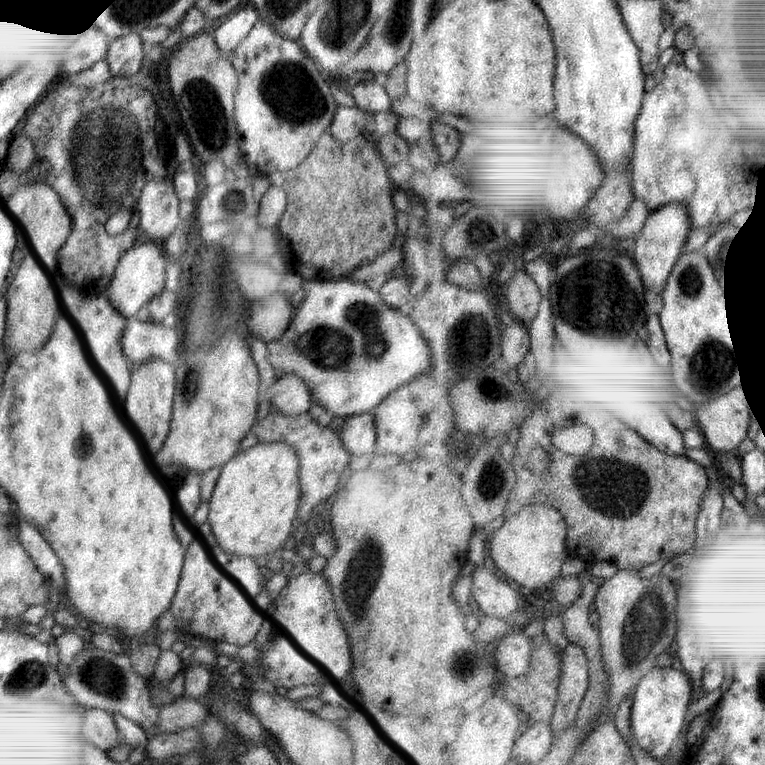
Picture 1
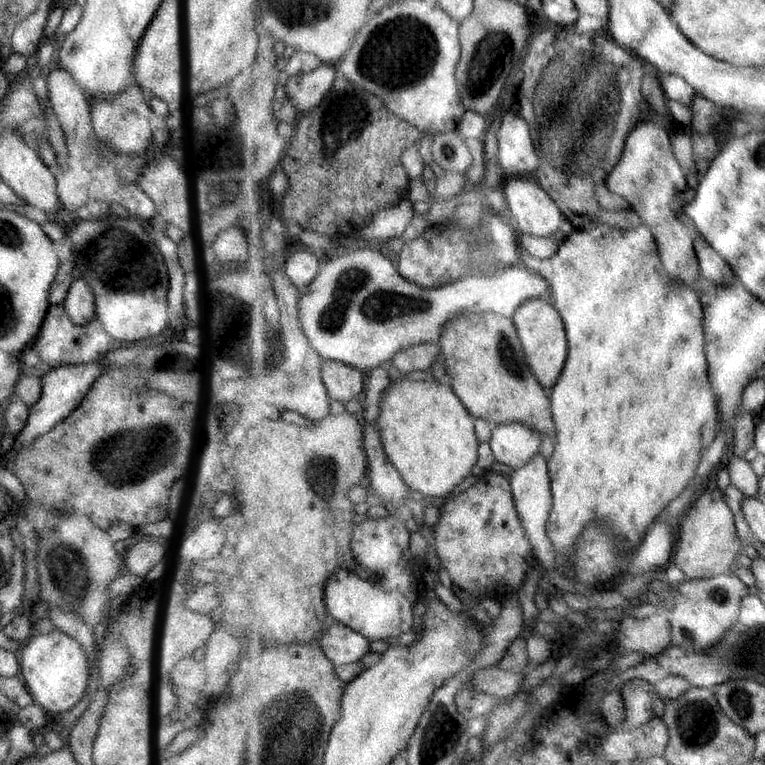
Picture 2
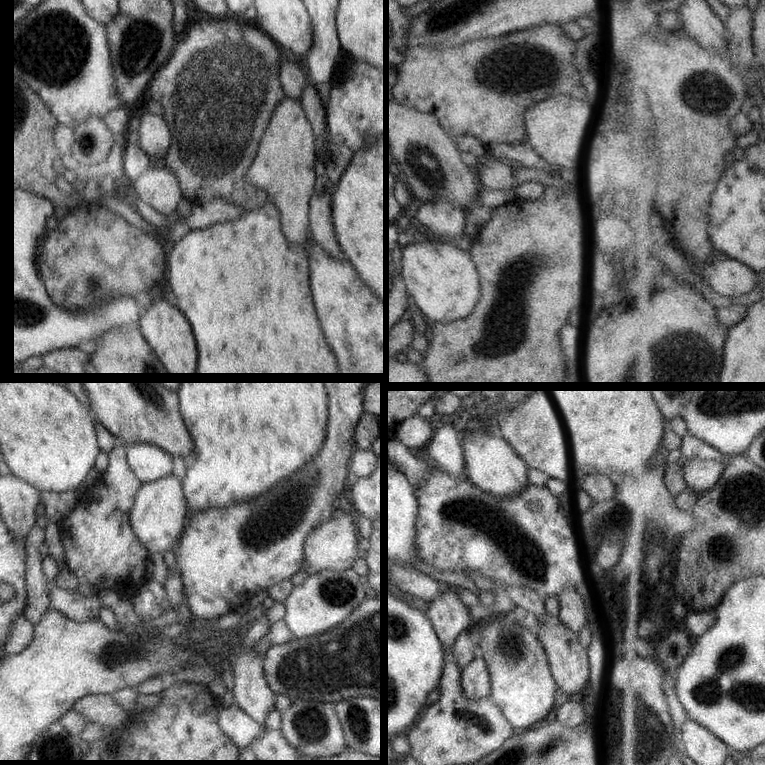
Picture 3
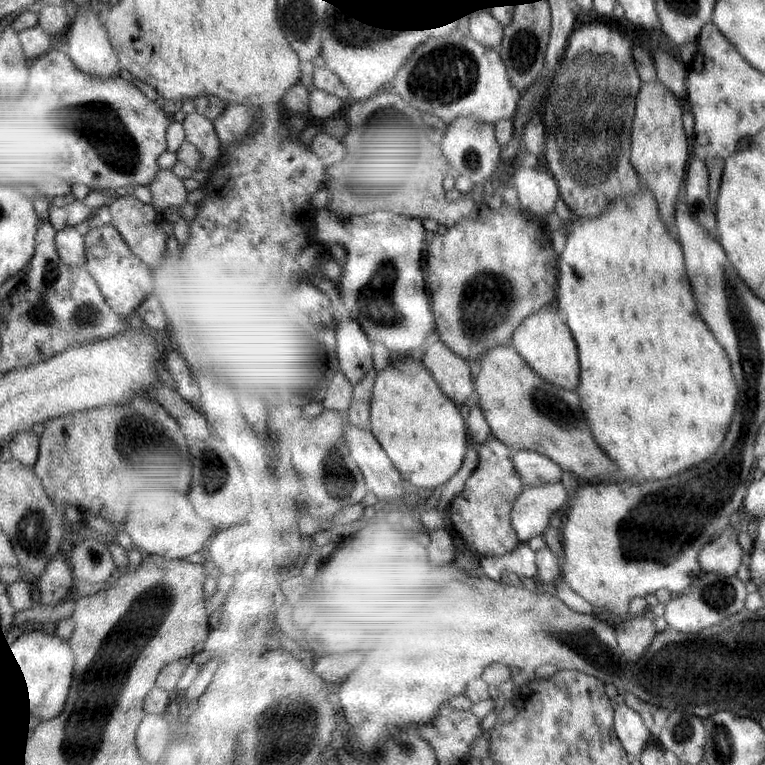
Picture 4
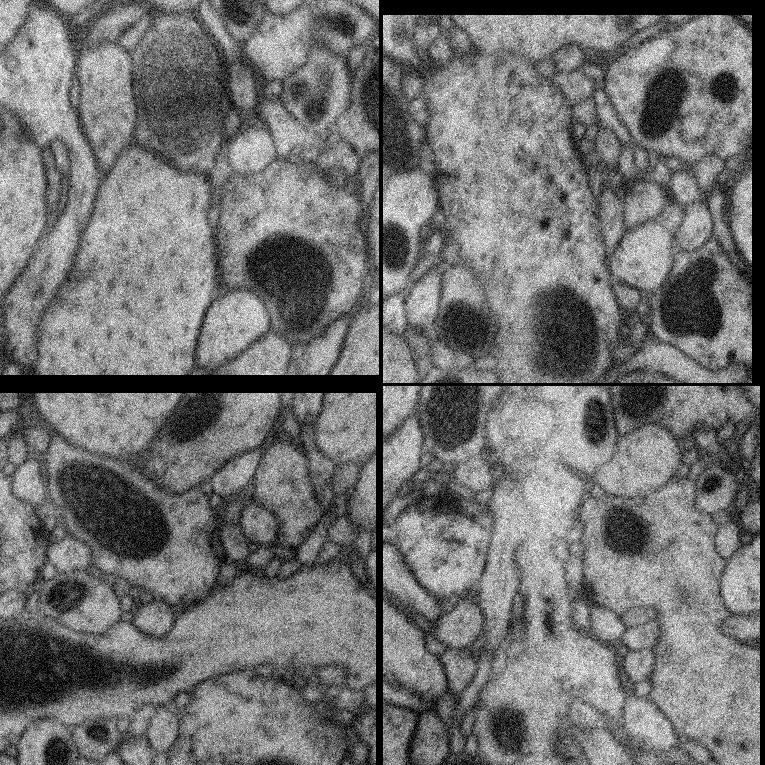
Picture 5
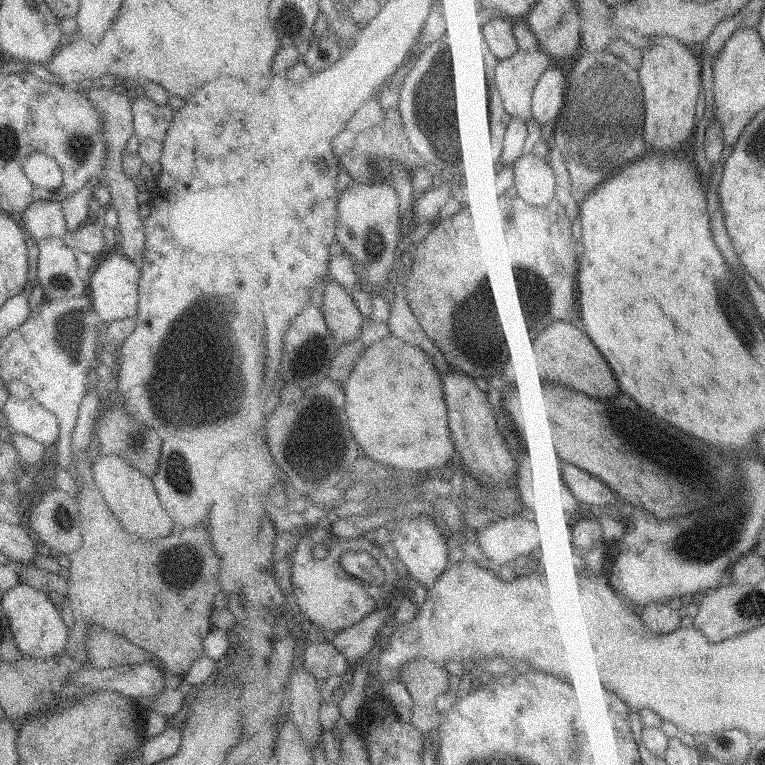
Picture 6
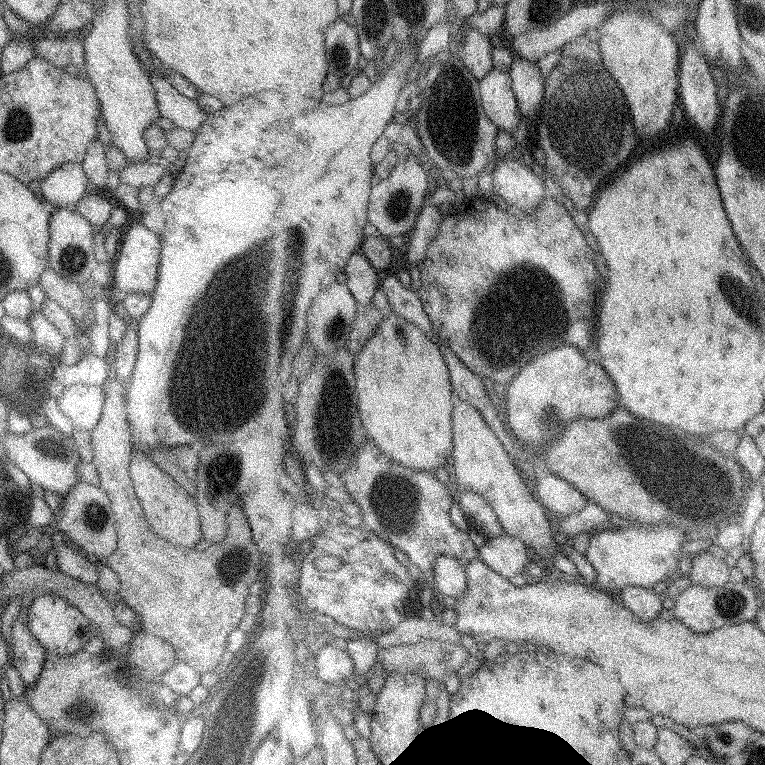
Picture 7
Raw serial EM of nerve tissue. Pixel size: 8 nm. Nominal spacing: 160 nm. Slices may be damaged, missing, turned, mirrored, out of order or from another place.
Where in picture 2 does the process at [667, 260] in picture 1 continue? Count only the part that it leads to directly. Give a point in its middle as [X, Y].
[13, 161]

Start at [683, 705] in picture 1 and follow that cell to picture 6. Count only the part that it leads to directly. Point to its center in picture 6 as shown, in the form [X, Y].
[38, 630]

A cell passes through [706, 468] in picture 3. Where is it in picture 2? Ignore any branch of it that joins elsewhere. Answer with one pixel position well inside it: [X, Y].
[307, 91]

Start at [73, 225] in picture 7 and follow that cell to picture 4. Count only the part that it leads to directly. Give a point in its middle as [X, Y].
[69, 243]

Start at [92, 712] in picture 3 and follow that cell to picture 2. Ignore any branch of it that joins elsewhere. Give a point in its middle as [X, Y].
[502, 685]

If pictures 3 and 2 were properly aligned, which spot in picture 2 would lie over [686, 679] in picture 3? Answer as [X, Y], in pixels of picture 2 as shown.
[318, 301]

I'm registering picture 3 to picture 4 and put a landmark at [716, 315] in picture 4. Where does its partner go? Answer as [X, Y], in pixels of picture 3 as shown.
[336, 306]

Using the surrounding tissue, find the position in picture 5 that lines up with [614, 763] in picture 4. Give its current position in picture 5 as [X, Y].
[188, 764]

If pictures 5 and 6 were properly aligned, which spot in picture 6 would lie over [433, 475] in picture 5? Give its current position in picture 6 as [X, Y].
[339, 517]

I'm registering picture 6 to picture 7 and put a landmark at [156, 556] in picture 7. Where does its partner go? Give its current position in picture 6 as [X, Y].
[128, 548]

